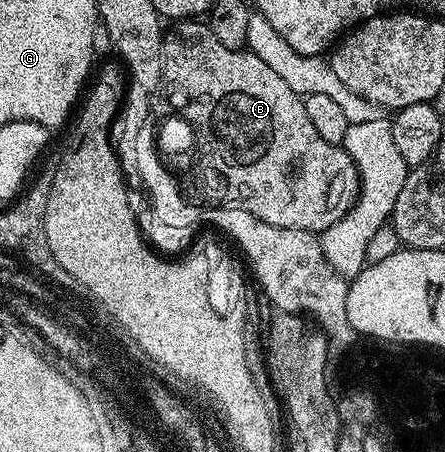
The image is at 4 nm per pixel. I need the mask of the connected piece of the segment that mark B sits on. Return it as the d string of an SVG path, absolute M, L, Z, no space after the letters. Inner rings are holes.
M179 21L172 27L175 28L172 31L170 28L164 34L161 56L162 82L165 83L171 79L171 90L165 93L165 99L172 103L172 108L176 112L187 111L187 119L195 119L195 123L199 123L199 127L203 127L203 131L199 131L198 139L203 139L203 147L207 147L207 151L211 151L211 155L215 155L215 163L219 163L219 167L223 167L223 171L227 171L227 175L231 175L231 183L235 183L235 187L239 187L239 195L243 195L243 199L247 199L247 203L251 203L251 209L248 212L253 213L269 225L305 229L316 233L322 233L325 229L332 227L338 219L345 217L347 212L354 208L355 201L359 198L359 168L347 156L347 152L343 150L342 146L325 141L321 137L321 133L317 133L317 129L313 129L313 121L309 121L309 117L305 113L305 105L301 96L293 89L289 89L289 85L285 85L285 81L281 81L281 77L277 77L277 73L273 73L273 69L269 69L269 65L265 65L265 61L261 61L261 57L254 55L251 50L221 45L221 41L217 41L217 37L206 22Z

